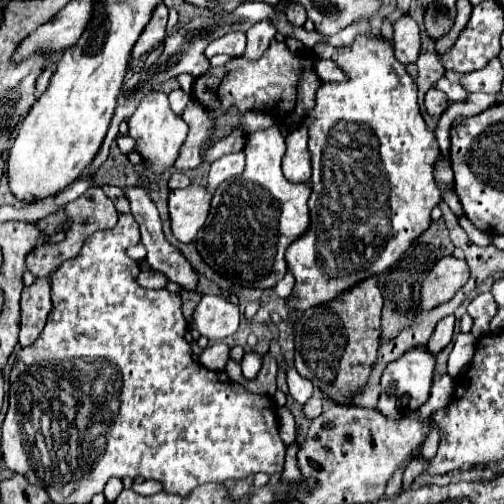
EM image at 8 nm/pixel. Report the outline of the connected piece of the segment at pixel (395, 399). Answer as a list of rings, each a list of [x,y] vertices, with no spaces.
[[[414,347],[406,351],[400,359],[392,361],[380,381],[380,399],[376,405],[376,411],[382,413],[386,419],[400,419],[410,413],[414,413],[420,405],[424,405],[430,397],[430,385],[434,377],[434,355],[430,355],[424,347]]]

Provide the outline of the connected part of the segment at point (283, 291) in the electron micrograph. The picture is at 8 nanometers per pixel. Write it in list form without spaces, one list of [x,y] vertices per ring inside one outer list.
[[[286,273],[286,275],[274,285],[274,293],[276,293],[278,297],[288,297],[290,291],[292,291],[292,287],[294,287],[294,277],[292,277],[292,273]]]

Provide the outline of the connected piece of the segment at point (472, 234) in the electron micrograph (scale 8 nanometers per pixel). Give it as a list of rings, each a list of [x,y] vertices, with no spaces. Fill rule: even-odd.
[[[466,215],[460,217],[460,225],[462,225],[462,229],[468,233],[468,237],[470,237],[472,243],[476,243],[476,245],[490,245],[490,235],[478,231],[478,229],[468,221]]]

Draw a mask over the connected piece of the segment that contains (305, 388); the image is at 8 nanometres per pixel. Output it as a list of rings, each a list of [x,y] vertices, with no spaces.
[[[288,369],[288,387],[290,387],[290,395],[302,405],[312,397],[312,383],[300,377],[296,369]]]

